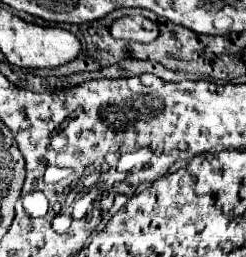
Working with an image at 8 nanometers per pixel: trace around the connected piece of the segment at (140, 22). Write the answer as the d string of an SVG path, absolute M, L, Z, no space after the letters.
M121 17L115 19L109 27L109 33L113 39L125 39L125 41L141 41L149 43L159 35L157 23L149 21L147 17Z

